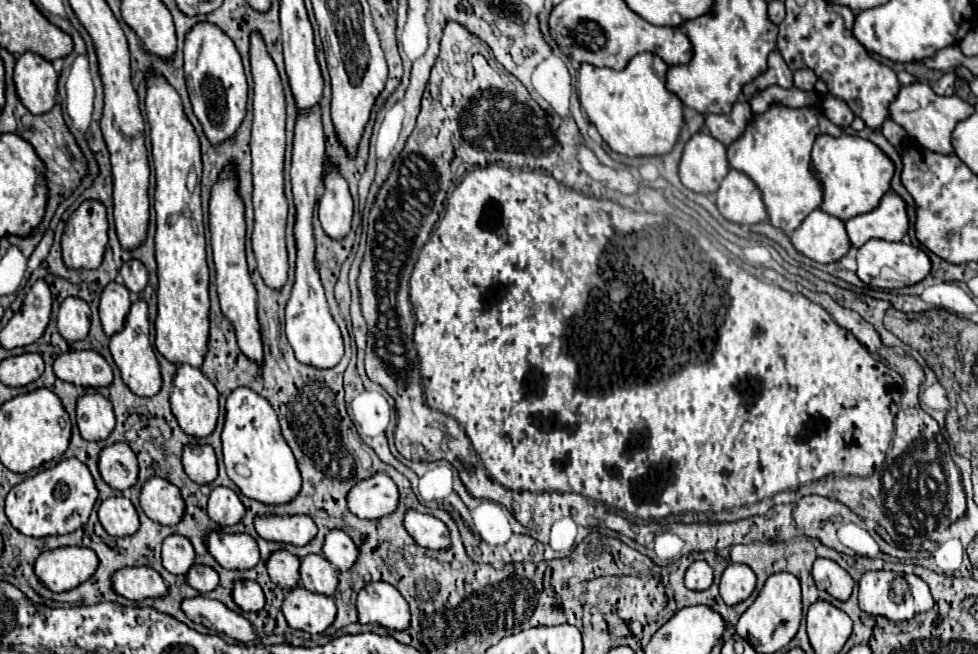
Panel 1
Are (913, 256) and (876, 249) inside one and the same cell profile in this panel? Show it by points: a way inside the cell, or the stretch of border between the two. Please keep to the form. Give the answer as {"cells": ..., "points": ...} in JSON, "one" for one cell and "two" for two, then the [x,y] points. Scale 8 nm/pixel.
{"cells":"one","points":[[895,249]]}

